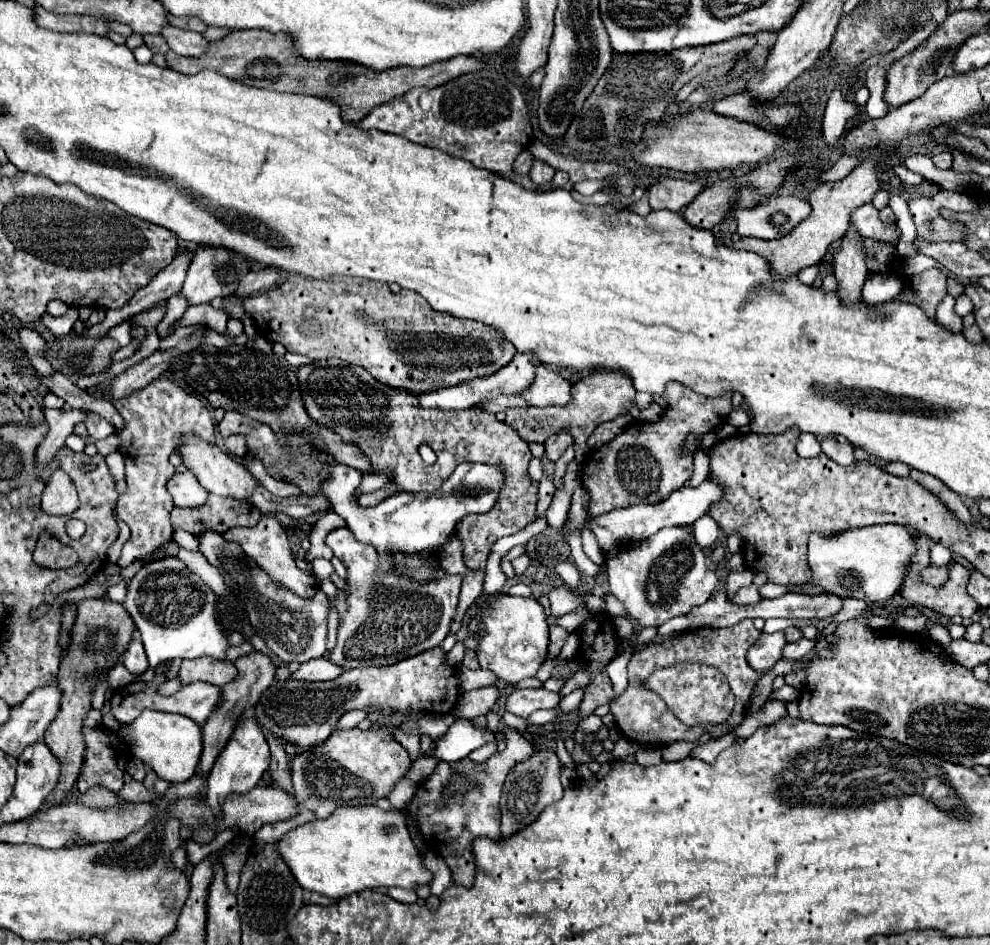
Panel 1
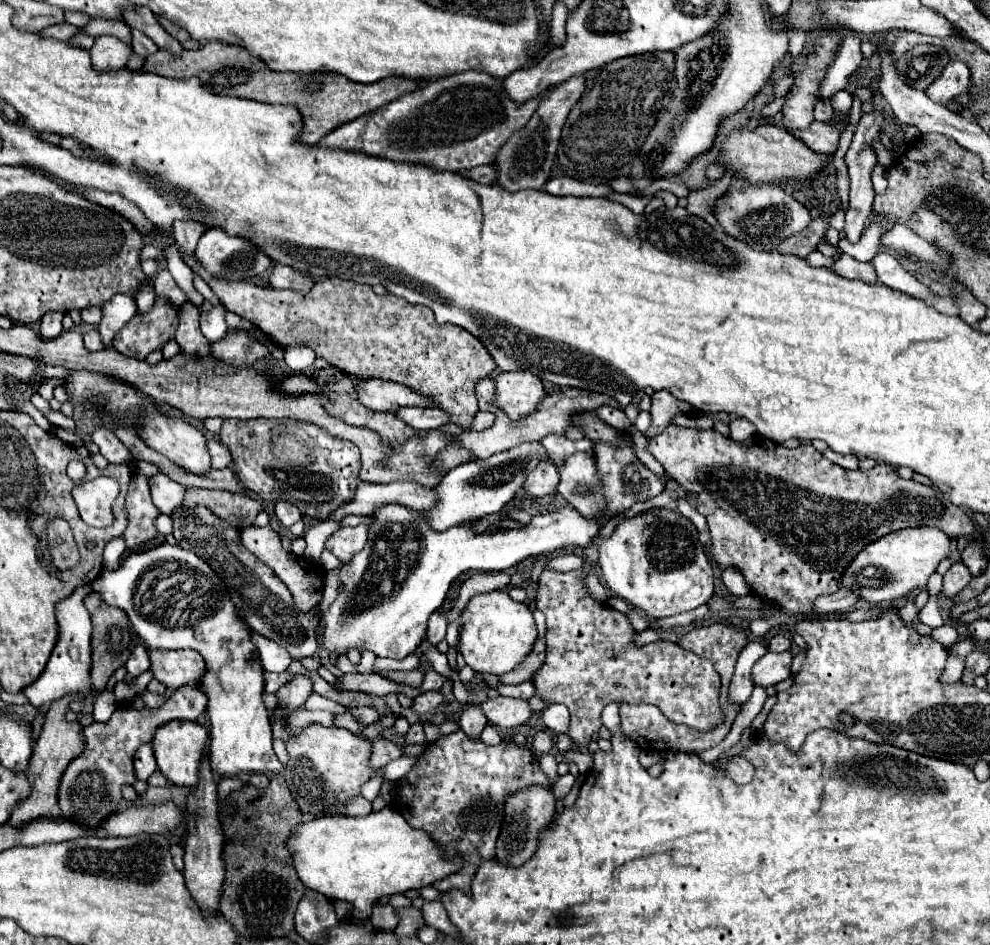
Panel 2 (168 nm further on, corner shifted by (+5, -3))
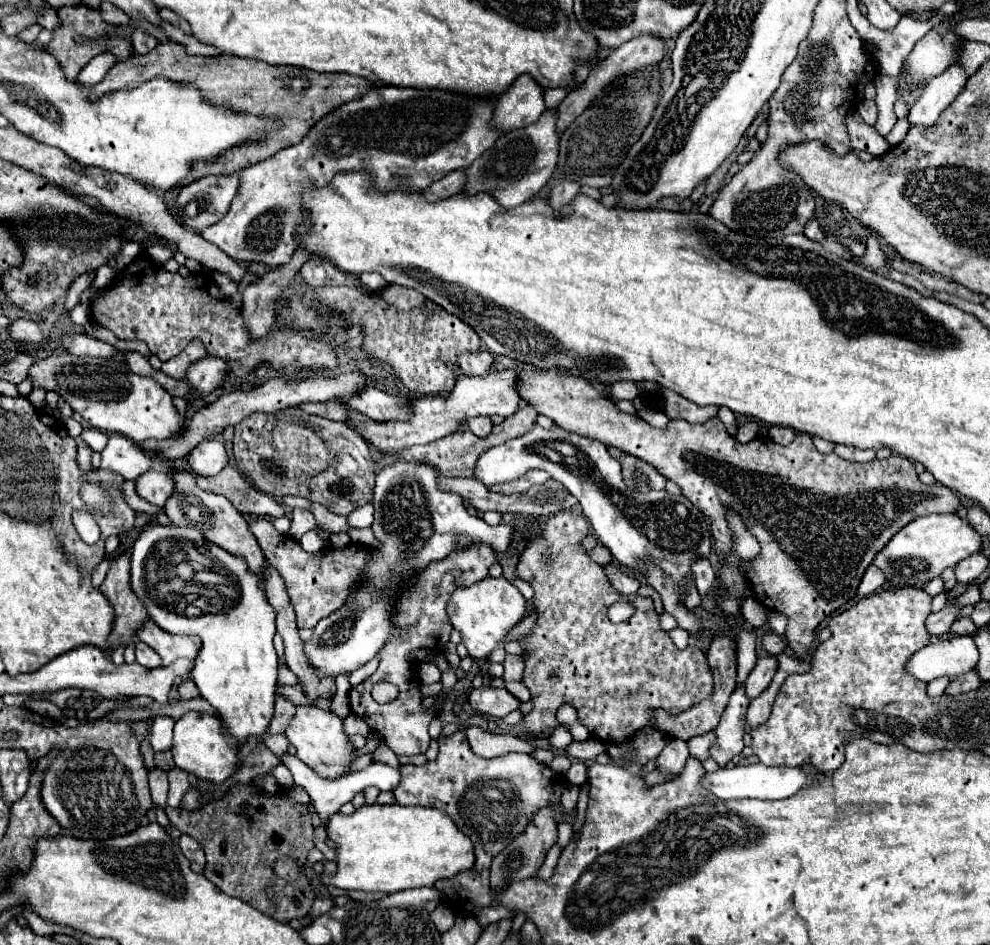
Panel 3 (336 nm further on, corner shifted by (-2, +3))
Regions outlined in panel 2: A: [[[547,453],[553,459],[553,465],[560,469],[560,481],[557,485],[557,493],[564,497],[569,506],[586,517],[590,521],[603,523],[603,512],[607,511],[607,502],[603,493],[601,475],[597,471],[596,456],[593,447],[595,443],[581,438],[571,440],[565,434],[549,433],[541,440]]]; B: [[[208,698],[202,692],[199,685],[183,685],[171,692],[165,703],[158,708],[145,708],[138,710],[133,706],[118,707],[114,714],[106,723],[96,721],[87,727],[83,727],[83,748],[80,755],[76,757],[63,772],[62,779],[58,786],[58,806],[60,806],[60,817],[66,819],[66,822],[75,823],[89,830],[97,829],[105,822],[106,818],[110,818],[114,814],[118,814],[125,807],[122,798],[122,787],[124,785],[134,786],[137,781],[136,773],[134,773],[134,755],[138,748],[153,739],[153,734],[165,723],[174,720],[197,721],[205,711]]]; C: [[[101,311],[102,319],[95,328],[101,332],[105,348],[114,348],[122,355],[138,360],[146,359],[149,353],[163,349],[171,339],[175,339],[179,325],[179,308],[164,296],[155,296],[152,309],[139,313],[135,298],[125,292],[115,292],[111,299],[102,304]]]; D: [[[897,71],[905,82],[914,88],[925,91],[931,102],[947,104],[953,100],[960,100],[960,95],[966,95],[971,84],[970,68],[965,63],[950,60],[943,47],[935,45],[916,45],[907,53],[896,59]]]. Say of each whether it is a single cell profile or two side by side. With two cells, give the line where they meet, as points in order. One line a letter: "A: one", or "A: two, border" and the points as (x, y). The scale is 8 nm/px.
A: two, border (592, 450), (588, 449), (568, 454), (559, 467)
B: one
C: two, border (137, 311), (113, 336), (111, 340), (112, 347)
D: two, border (950, 60), (938, 75), (925, 90)

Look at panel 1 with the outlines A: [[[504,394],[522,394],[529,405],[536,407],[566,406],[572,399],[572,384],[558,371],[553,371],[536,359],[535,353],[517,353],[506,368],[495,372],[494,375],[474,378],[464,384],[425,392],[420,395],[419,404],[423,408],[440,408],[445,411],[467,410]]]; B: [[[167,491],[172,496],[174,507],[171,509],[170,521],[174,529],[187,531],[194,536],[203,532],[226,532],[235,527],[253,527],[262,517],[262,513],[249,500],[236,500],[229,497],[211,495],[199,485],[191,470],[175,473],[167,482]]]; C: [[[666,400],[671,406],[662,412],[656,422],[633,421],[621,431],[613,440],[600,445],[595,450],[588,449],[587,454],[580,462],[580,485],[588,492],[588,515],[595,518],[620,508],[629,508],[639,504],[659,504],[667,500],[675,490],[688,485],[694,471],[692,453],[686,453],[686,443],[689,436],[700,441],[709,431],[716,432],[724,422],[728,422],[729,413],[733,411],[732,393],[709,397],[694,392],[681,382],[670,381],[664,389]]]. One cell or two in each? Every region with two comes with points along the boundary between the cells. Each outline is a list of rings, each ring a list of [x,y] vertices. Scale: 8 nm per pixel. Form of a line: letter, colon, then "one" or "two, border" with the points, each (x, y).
A: two, border (543, 365), (535, 372), (534, 380), (521, 393)
B: two, border (210, 493), (206, 497), (206, 501), (201, 505), (195, 507), (174, 507)
C: one

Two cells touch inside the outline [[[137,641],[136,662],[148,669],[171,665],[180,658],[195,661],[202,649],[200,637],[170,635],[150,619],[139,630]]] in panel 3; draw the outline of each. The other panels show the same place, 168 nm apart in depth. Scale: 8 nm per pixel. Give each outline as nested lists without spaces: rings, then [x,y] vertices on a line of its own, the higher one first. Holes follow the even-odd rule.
[[[150,619],[139,630],[137,640],[155,650],[162,659],[162,666],[171,665],[180,658],[195,661],[202,649],[200,637],[170,635]]]
[[[141,640],[137,641],[135,655],[138,665],[143,665],[143,667],[148,667],[148,669],[162,666],[162,659],[155,653],[155,650],[151,649],[146,643],[142,643]]]

